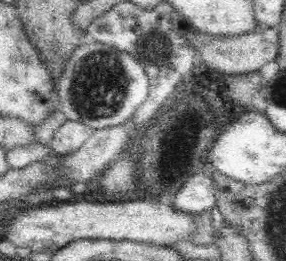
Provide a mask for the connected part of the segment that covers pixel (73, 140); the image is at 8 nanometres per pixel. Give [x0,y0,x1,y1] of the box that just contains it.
[48,120,95,155]

